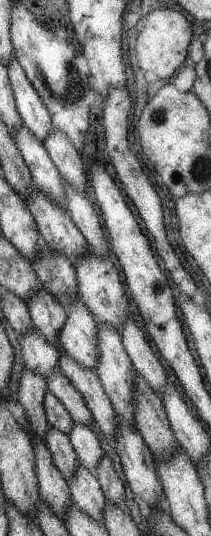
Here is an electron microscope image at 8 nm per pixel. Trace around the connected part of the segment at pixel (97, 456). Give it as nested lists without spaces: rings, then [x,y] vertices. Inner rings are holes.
[[[74,424],[68,437],[78,457],[79,464],[94,472],[102,459],[103,451],[98,435],[90,428],[87,425]]]

